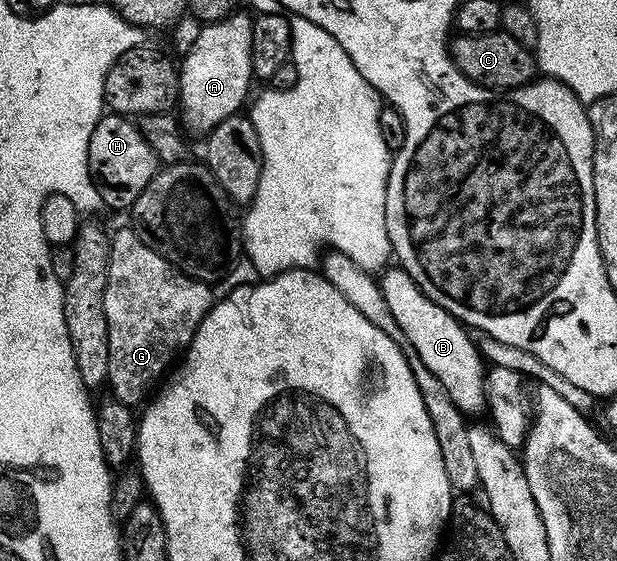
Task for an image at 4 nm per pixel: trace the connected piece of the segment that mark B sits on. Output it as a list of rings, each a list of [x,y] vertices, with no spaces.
[[[387,267],[382,270],[378,282],[385,301],[389,305],[389,311],[392,312],[401,331],[405,333],[409,343],[417,349],[418,355],[421,355],[421,360],[429,371],[441,381],[442,386],[448,392],[449,399],[460,412],[464,415],[483,413],[485,409],[483,392],[485,361],[477,345],[471,342],[470,335],[472,334],[453,314],[447,313],[440,305],[430,301],[415,286],[415,280],[403,268],[391,268]]]

